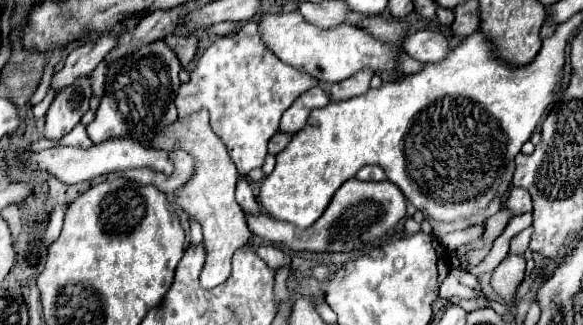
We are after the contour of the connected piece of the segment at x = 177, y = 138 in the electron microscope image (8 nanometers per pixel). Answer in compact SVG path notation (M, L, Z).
M207 111L193 113L187 121L175 121L173 125L165 127L151 141L151 145L155 145L155 147L163 147L167 151L185 149L187 153L191 153L195 157L195 165L197 165L195 177L191 179L191 185L187 185L187 189L181 189L175 195L175 201L179 203L179 207L183 211L189 213L189 217L197 219L203 227L203 243L207 249L207 263L201 273L203 289L221 285L231 273L233 253L239 247L249 245L249 241L251 241L251 231L247 229L243 209L235 201L235 181L237 181L239 173L237 173L235 165L231 165L231 161L227 157L227 149L223 149L219 137L215 137L215 133L211 133L207 119L209 119Z

